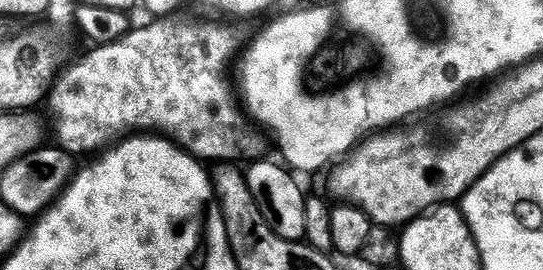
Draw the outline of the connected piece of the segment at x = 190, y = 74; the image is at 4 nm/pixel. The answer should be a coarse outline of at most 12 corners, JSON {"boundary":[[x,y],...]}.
{"boundary":[[157,18],[61,70],[55,142],[265,158],[224,23]]}

